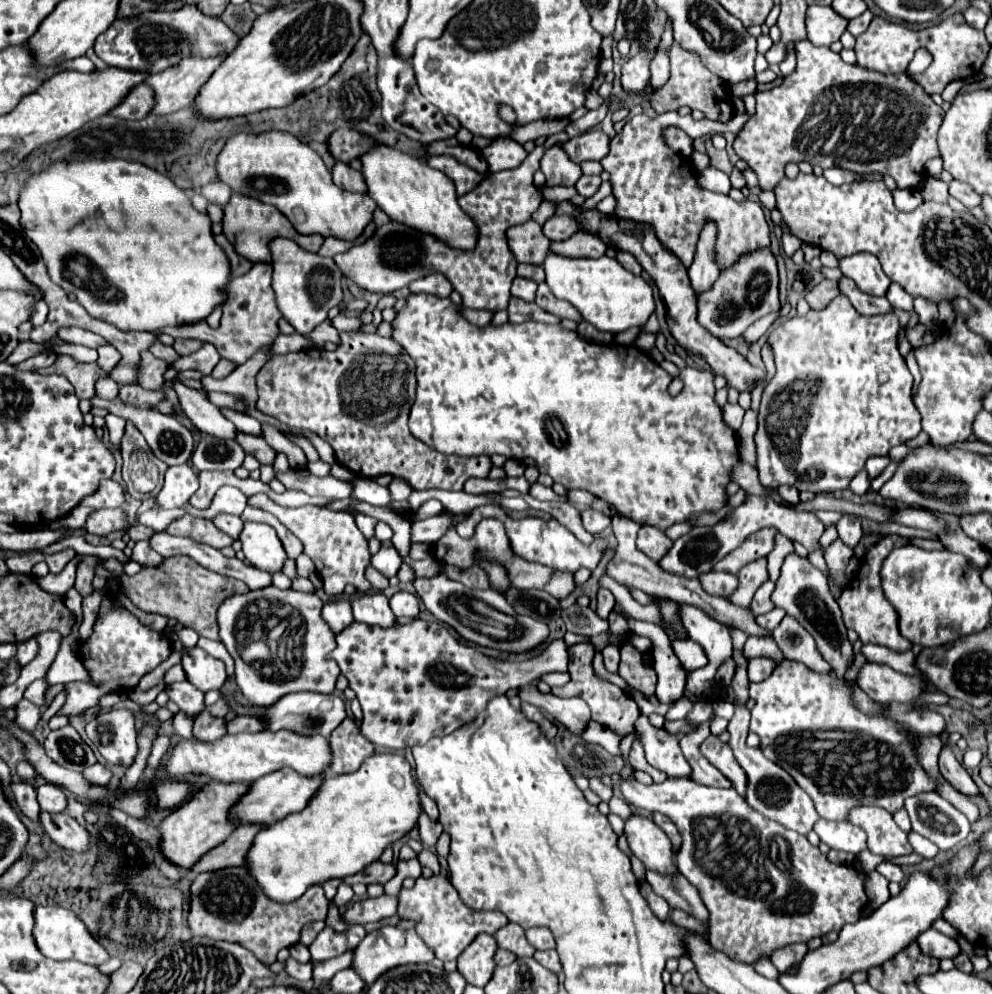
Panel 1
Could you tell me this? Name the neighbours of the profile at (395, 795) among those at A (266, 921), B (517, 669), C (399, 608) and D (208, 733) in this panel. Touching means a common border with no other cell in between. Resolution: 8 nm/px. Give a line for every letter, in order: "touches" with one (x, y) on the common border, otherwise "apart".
A: touches (268, 895)
B: touches (390, 750)
C: apart
D: apart

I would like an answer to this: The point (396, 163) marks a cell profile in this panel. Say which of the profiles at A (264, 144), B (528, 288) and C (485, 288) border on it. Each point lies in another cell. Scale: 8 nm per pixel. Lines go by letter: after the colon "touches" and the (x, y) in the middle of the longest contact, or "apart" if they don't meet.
A: touches (372, 200)
B: apart
C: touches (441, 238)

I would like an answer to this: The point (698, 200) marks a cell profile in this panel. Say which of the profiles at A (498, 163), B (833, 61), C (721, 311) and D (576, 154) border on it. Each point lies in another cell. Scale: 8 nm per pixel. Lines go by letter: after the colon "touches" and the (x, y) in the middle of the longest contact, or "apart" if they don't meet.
A: apart
B: touches (743, 124)
C: touches (741, 256)
D: touches (607, 152)

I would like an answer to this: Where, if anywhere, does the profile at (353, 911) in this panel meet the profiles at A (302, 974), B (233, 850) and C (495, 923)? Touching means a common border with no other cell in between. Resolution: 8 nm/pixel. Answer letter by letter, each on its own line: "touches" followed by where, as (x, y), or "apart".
A: apart
B: apart
C: touches (398, 904)

